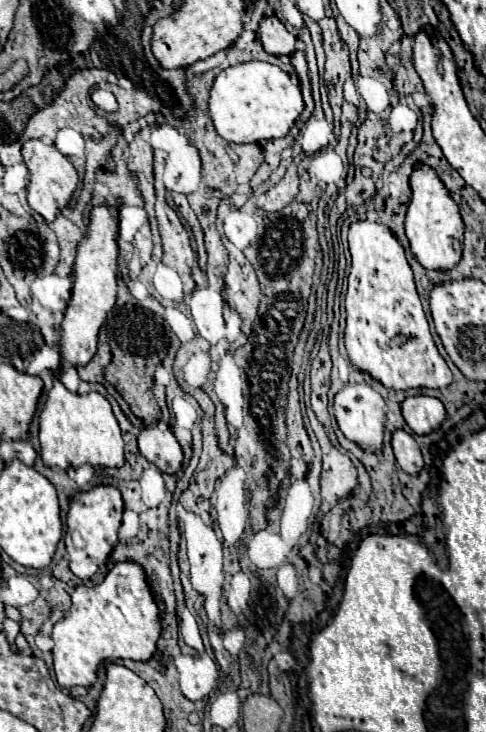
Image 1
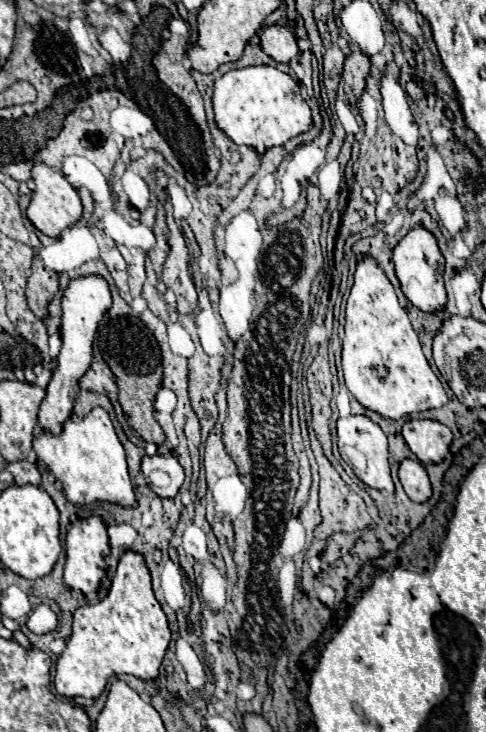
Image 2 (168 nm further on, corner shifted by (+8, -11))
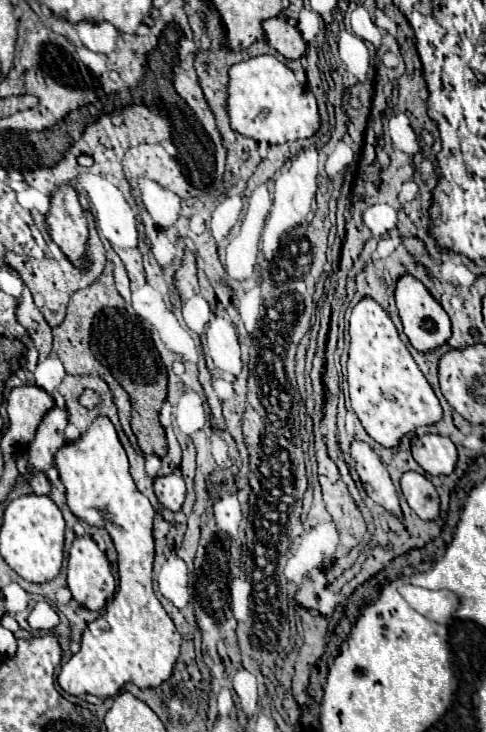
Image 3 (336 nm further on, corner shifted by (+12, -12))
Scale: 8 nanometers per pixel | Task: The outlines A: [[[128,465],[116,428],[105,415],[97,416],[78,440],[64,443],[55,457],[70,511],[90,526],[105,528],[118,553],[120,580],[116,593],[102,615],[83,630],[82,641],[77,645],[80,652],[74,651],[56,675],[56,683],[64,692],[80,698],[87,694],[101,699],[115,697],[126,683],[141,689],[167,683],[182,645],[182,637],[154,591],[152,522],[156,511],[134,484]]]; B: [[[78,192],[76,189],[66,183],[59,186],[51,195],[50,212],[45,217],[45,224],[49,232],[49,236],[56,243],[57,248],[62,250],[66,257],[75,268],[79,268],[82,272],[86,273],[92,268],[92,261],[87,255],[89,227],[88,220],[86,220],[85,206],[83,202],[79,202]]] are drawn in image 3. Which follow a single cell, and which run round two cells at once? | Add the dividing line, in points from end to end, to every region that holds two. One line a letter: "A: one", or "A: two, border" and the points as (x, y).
A: one
B: one

